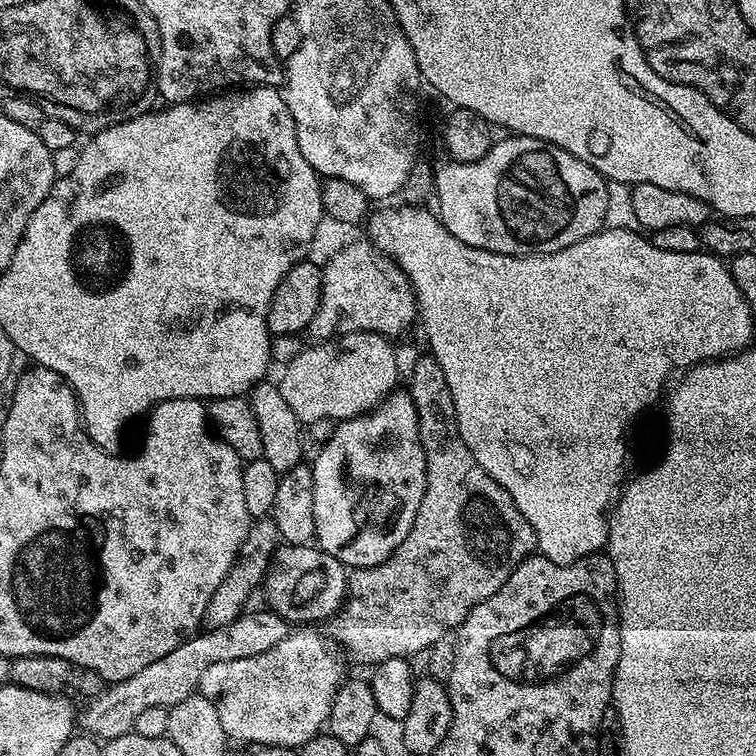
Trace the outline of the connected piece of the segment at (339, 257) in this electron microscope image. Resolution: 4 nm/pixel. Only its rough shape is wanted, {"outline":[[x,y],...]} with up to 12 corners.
{"outline":[[367,239],[322,265],[306,332],[396,338],[417,320],[406,274]]}

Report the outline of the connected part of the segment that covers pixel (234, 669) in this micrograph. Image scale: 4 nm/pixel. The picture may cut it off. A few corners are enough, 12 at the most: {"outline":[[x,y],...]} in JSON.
{"outline":[[289,631],[206,666],[229,741],[299,750],[346,676],[327,635]]}

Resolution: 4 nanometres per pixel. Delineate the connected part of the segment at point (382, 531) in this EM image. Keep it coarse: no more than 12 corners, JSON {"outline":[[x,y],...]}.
{"outline":[[407,391],[310,464],[315,543],[345,569],[402,546],[426,490]]}

